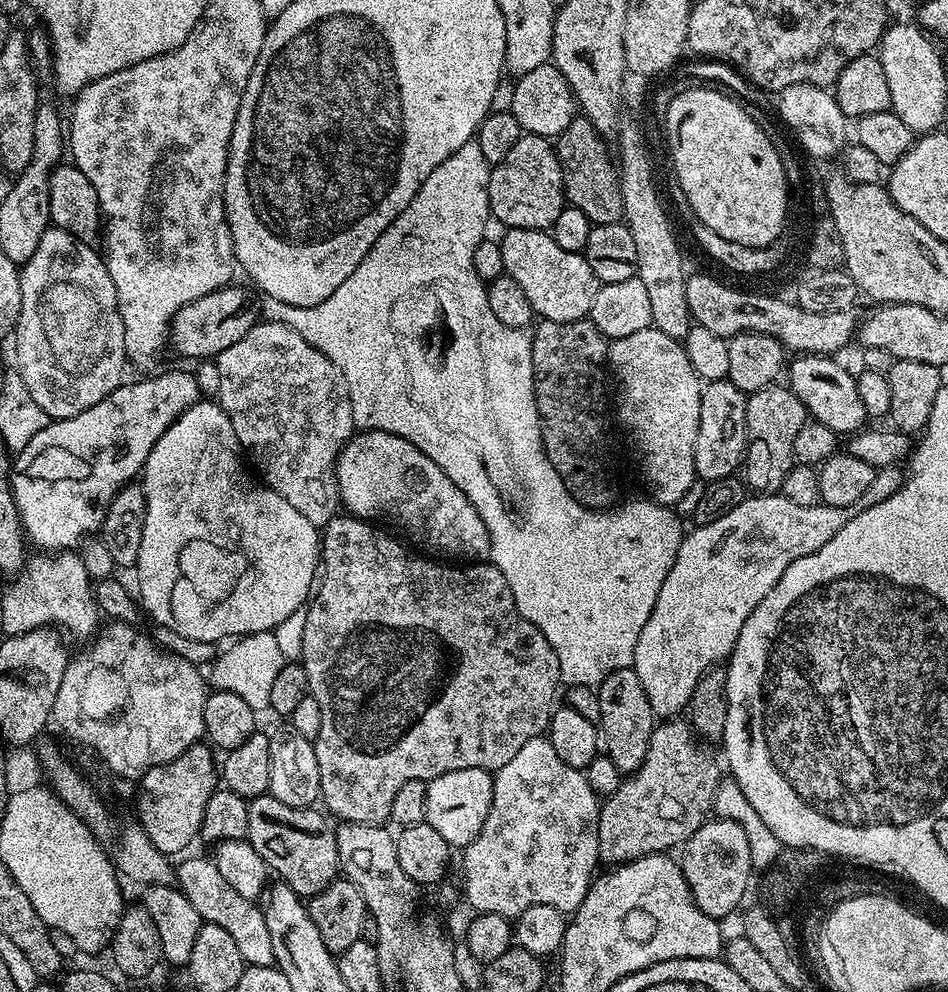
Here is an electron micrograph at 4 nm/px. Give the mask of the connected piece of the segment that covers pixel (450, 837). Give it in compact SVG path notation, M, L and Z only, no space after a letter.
M480 768L470 770L454 770L450 774L442 774L438 778L427 781L425 821L446 838L453 849L463 850L468 847L482 830L486 818L490 814L492 801L493 773L483 772Z

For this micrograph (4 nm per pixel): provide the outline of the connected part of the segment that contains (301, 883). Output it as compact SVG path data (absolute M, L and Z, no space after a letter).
M270 794L248 800L247 840L267 867L277 872L279 879L302 898L311 898L326 890L341 871L336 828L328 825L327 819L319 807L286 806L286 802L278 802L278 798Z

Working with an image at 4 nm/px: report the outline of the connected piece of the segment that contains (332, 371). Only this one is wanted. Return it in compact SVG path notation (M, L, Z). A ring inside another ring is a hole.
M258 322L252 327L250 334L246 334L246 338L238 338L238 342L234 342L234 346L226 346L226 350L222 350L222 354L214 357L214 364L216 364L216 376L220 379L218 403L220 409L230 418L230 426L234 426L234 434L238 438L241 453L246 457L247 463L251 467L252 464L256 467L256 472L264 479L261 481L266 487L274 490L274 494L280 495L281 498L286 498L286 502L290 502L290 506L294 506L294 510L298 510L298 514L303 514L317 530L323 530L338 515L338 509L341 507L340 491L336 485L336 459L344 449L346 441L351 440L357 431L354 410L350 410L350 390L346 390L346 378L342 378L338 366L334 366L334 362L330 362L330 358L326 358L326 354L322 354L314 346L310 346L310 342L306 342L302 338L302 334L298 334L285 324L267 322Z

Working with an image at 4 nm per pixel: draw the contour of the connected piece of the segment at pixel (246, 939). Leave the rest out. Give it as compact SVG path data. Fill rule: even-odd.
M192 856L181 864L175 865L176 879L182 894L190 898L190 906L198 910L201 921L214 926L222 926L234 938L238 951L242 953L245 965L248 966L273 966L274 945L270 942L270 930L266 927L264 909L255 900L248 900L234 890L218 870L215 860L204 856Z

